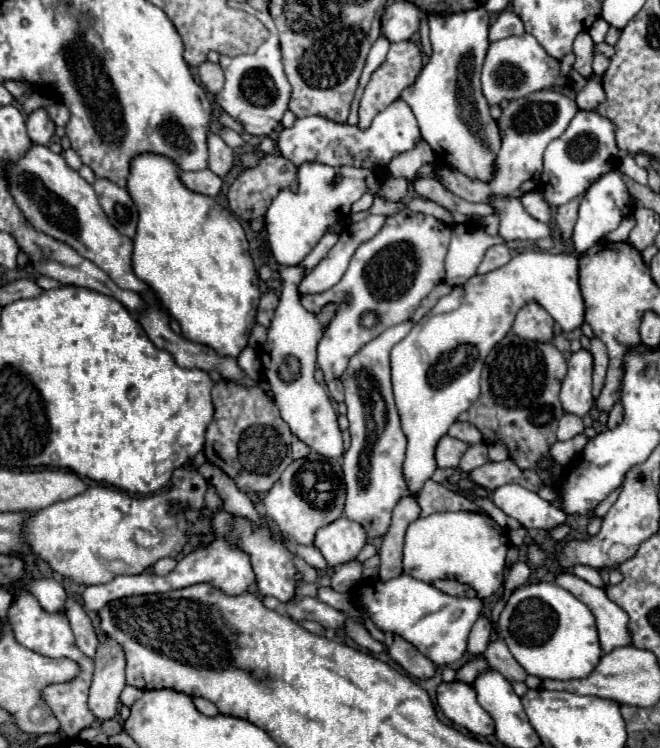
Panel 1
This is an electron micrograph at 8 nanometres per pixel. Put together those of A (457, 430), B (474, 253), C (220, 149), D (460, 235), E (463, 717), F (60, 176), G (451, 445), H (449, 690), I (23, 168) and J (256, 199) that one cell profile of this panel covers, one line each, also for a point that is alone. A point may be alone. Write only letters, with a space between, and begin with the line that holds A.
A
B D
C
E H
F I
G
J

